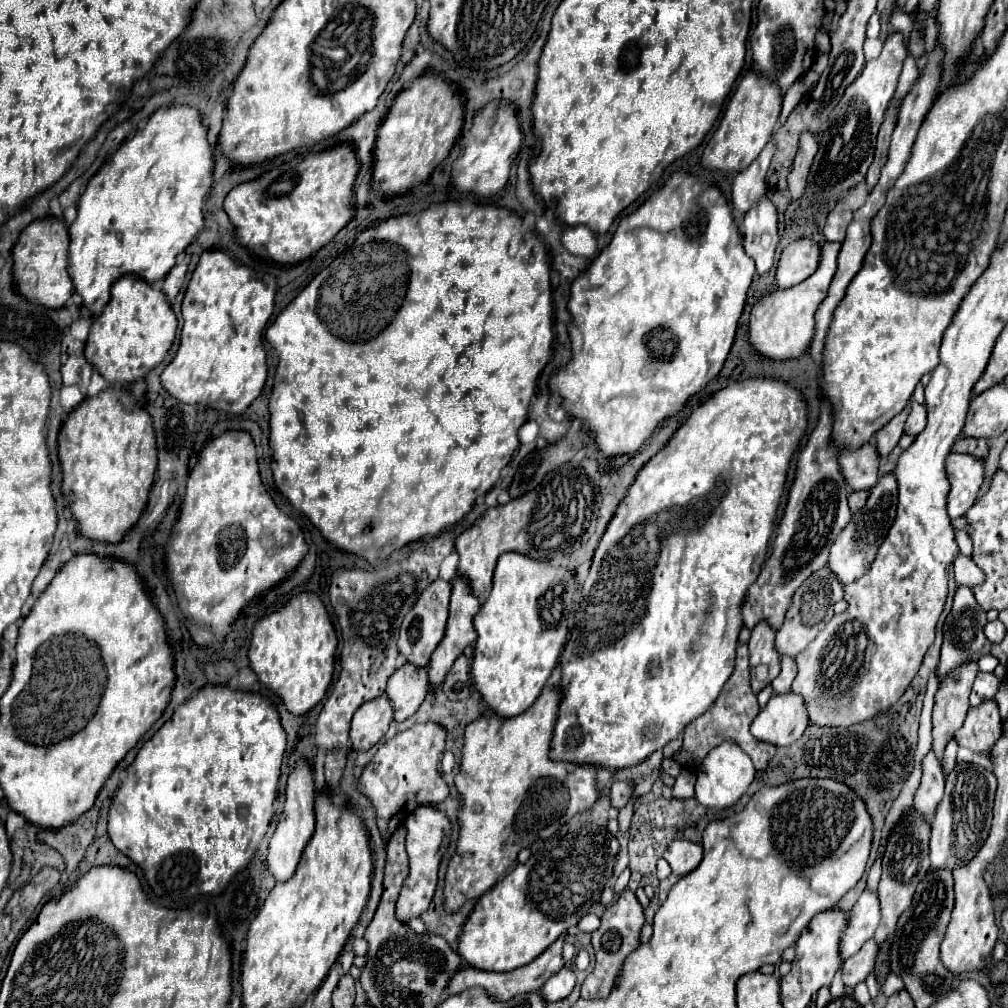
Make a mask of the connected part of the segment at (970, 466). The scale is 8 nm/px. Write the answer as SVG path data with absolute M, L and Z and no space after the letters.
M948 455L946 473L950 481L948 493L948 517L958 519L962 517L976 501L982 479L984 479L984 461L978 461L970 455Z

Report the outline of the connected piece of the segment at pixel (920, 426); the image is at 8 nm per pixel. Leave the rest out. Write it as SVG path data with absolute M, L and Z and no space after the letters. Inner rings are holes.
M912 403L910 405L910 415L906 419L906 429L904 433L916 437L920 431L924 431L926 427L926 407L920 403Z

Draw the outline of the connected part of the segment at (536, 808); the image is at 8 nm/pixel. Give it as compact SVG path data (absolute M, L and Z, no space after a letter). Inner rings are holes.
M544 687L540 697L522 715L510 719L502 719L496 715L482 715L480 719L476 719L466 727L460 773L456 775L456 789L462 799L462 807L458 811L460 833L456 843L456 855L450 857L446 871L446 887L444 887L446 913L456 913L462 909L466 901L476 901L482 893L486 893L490 887L494 887L496 881L500 881L506 875L506 871L510 869L510 865L516 863L516 857L524 847L532 845L538 839L548 839L576 813L590 809L598 799L594 783L596 767L548 759L558 701L560 701L560 691Z

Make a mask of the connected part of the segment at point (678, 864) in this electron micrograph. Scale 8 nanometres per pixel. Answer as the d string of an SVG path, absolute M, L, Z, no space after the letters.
M676 839L664 851L664 859L670 863L672 871L680 877L694 871L702 861L702 845L696 845L686 839Z

